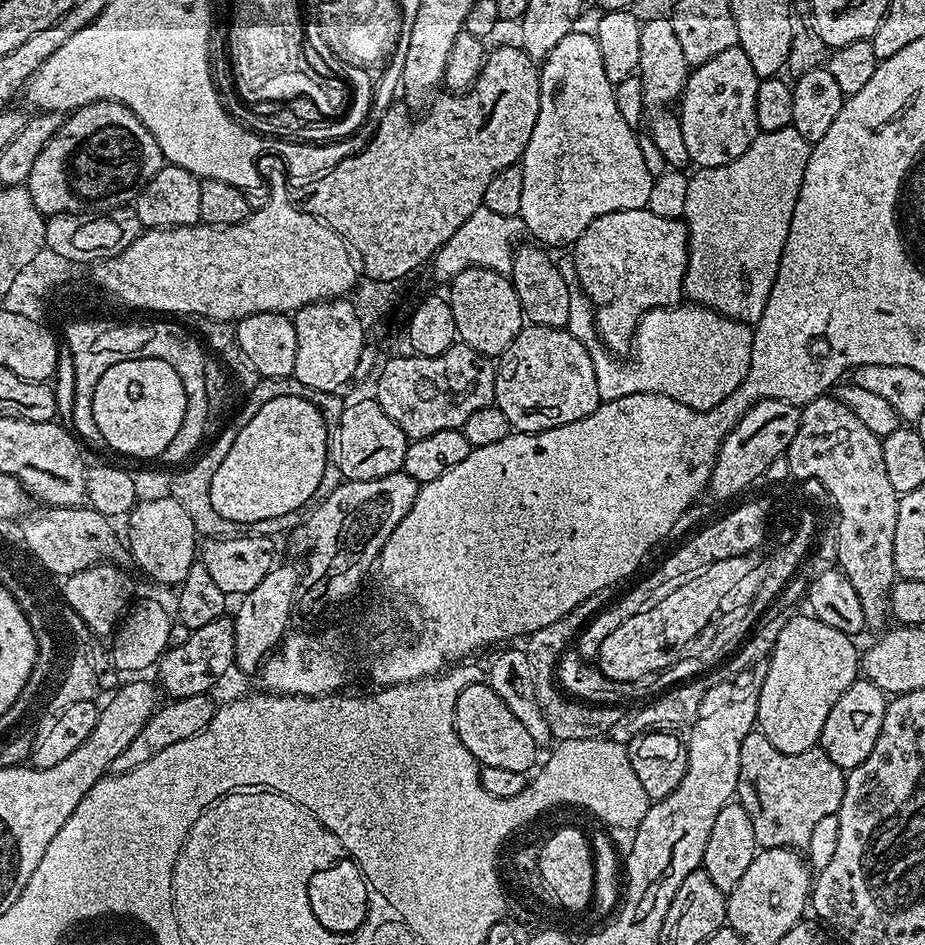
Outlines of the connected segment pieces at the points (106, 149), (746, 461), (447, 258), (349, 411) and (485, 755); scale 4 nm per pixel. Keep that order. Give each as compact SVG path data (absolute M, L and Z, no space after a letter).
M99 100L76 109L65 119L64 125L42 146L42 154L38 154L34 166L30 170L26 187L34 206L46 218L57 216L63 212L83 213L87 204L93 204L100 214L112 214L121 208L127 208L140 196L148 182L158 174L166 161L154 134L146 130L140 121L124 105L113 100Z
M760 400L752 404L746 414L726 434L722 446L716 455L710 492L716 496L736 496L743 488L748 488L759 476L763 477L768 469L777 463L776 460L785 455L794 442L794 434L798 434L800 408L781 400Z
M483 206L474 210L474 214L470 214L470 218L466 218L466 222L462 222L462 226L458 226L458 230L450 234L447 242L432 257L430 269L432 268L433 278L450 282L467 268L489 268L501 274L511 273L514 245L524 231L525 226L519 216L494 214L494 210Z
M375 399L356 400L344 408L340 429L334 432L334 464L340 467L344 480L386 478L386 474L401 471L410 441L408 435L382 410Z
M487 682L466 686L462 694L458 694L454 722L462 746L466 746L466 750L470 750L470 754L474 754L474 758L483 766L503 766L506 770L527 773L528 767L536 760L538 746L534 738L530 738L522 722L510 714L510 706L506 706L506 702L494 694Z

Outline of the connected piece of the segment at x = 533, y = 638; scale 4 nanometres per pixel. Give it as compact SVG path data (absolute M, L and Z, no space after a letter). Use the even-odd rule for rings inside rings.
M613 589L598 590L598 594L590 594L586 602L578 602L570 614L562 614L558 622L550 622L550 626L542 626L542 630L534 630L531 636L523 641L524 652L530 658L530 666L534 674L534 692L536 701L550 726L553 741L559 742L568 739L594 739L607 737L608 732L620 720L619 707L611 703L585 703L567 694L557 683L557 664L561 656L570 648L570 645L580 635L582 629L597 613L603 611L613 599Z

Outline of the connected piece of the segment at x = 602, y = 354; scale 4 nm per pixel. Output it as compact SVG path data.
M564 258L559 261L560 273L566 282L566 286L570 290L570 318L568 319L567 330L570 334L574 334L574 338L578 338L578 342L582 342L582 346L586 346L586 350L590 354L590 358L594 362L594 378L598 378L598 394L601 401L613 400L614 398L626 398L626 394L642 394L643 392L657 392L658 394L666 394L670 398L674 398L678 402L682 402L686 406L690 406L695 412L709 412L714 406L718 406L718 402L728 399L728 396L735 388L740 385L746 378L746 374L750 370L750 350L752 349L752 328L743 324L741 320L731 320L725 316L721 316L718 312L713 312L711 308L701 308L699 306L673 306L670 308L651 308L645 316L641 316L638 326L636 327L636 335L632 338L632 347L630 355L627 358L621 358L619 355L613 354L605 348L600 335L596 333L596 309L593 308L588 296L582 290L582 286L578 282L578 274L576 267L571 258Z

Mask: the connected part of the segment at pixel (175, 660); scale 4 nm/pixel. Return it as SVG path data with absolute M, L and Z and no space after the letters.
M225 614L214 622L206 622L206 626L192 629L190 638L182 642L182 646L171 646L160 657L160 680L158 684L169 697L186 698L187 696L202 696L211 693L212 687L227 674L233 671L236 655L234 654L233 617Z

